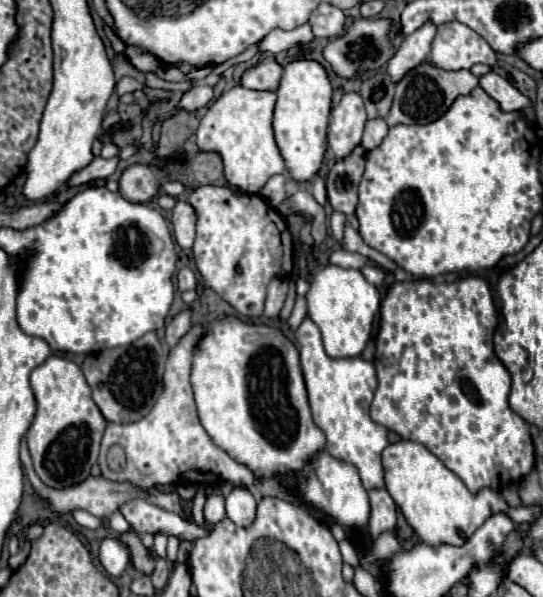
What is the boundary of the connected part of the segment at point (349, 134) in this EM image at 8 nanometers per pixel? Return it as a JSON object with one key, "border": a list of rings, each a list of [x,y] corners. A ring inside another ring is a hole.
{"border":[[[346,92],[332,108],[328,130],[328,144],[338,160],[344,160],[356,146],[360,146],[364,126],[366,110],[360,94]]]}

